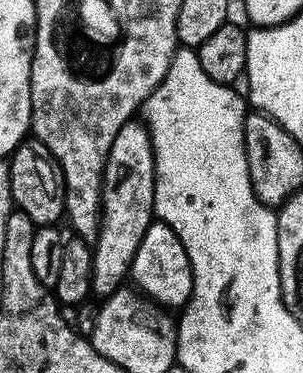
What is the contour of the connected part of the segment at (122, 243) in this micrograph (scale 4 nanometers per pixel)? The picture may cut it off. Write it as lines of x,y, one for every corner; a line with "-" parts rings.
130,120
119,128
115,140
109,149
105,161
105,173
101,176
101,209
99,225
92,243
93,271
91,273
91,290
94,295
108,296
122,289
124,278
131,274
133,257
147,232
150,222
154,221
153,212
153,176
155,163
153,160
153,142
149,139
148,129
140,121

